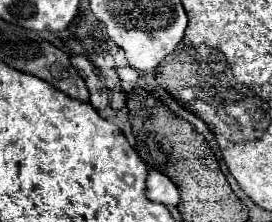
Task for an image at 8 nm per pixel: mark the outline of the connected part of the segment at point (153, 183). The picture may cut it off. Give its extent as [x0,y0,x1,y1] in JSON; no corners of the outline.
[146,170,180,206]

